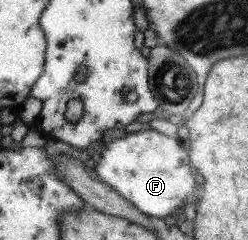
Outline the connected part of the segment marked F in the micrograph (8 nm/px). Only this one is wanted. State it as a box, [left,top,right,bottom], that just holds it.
[95,128,198,219]

